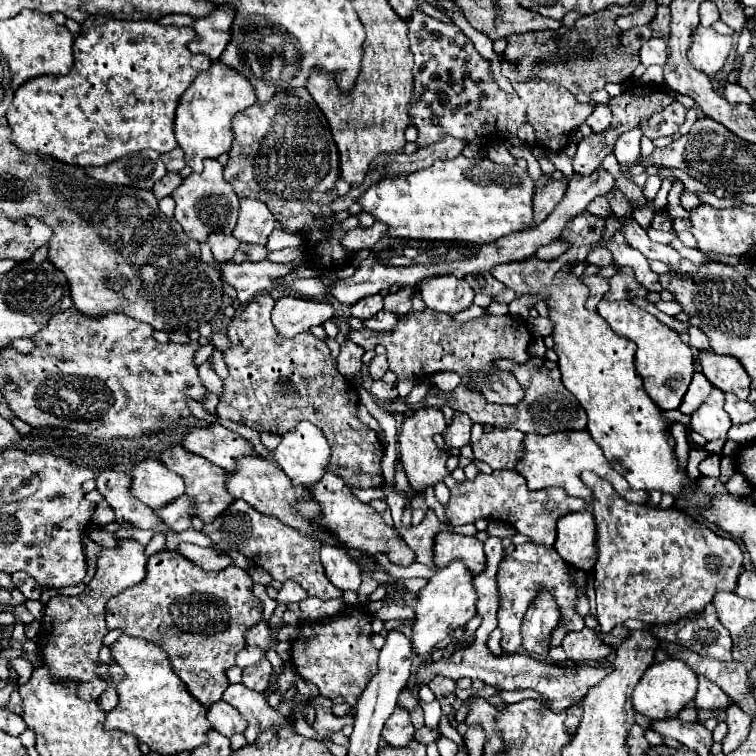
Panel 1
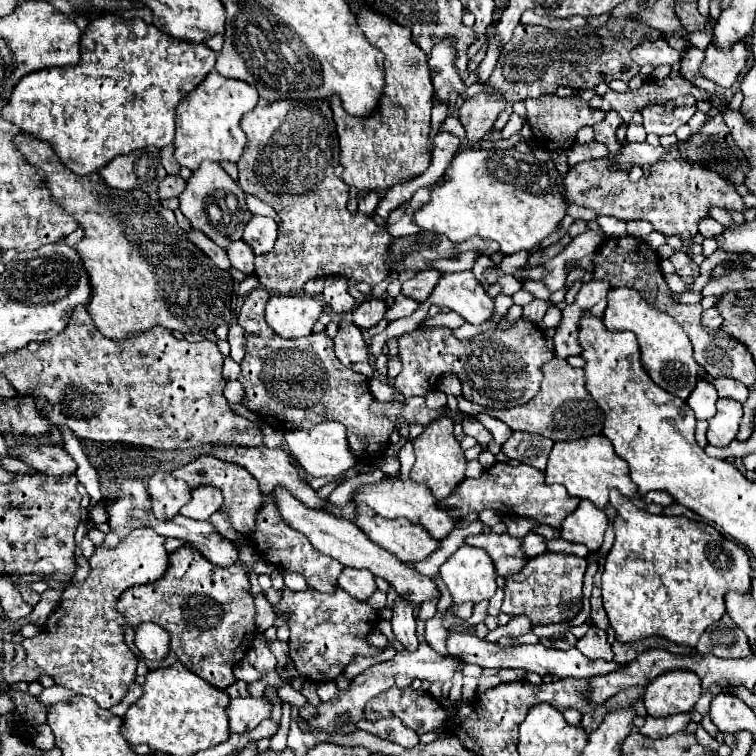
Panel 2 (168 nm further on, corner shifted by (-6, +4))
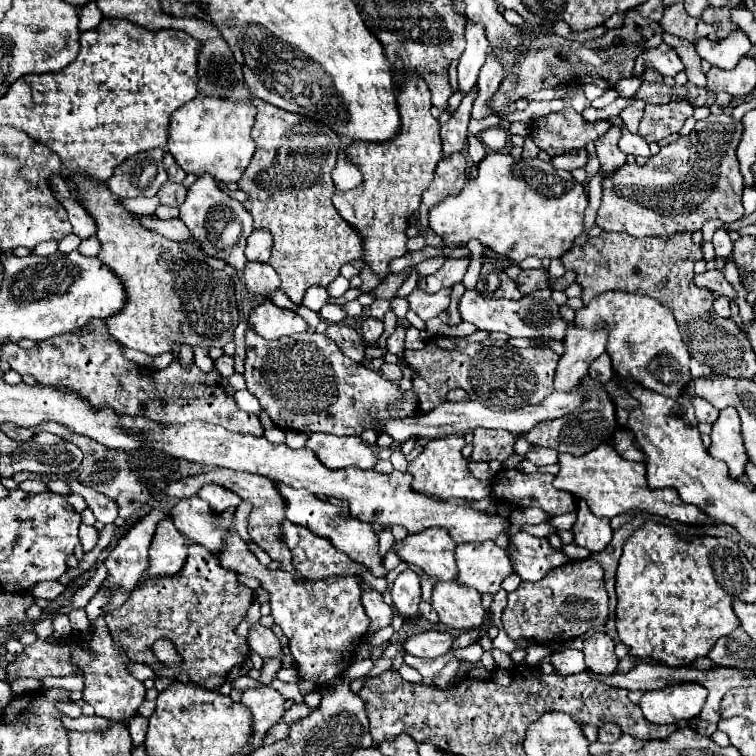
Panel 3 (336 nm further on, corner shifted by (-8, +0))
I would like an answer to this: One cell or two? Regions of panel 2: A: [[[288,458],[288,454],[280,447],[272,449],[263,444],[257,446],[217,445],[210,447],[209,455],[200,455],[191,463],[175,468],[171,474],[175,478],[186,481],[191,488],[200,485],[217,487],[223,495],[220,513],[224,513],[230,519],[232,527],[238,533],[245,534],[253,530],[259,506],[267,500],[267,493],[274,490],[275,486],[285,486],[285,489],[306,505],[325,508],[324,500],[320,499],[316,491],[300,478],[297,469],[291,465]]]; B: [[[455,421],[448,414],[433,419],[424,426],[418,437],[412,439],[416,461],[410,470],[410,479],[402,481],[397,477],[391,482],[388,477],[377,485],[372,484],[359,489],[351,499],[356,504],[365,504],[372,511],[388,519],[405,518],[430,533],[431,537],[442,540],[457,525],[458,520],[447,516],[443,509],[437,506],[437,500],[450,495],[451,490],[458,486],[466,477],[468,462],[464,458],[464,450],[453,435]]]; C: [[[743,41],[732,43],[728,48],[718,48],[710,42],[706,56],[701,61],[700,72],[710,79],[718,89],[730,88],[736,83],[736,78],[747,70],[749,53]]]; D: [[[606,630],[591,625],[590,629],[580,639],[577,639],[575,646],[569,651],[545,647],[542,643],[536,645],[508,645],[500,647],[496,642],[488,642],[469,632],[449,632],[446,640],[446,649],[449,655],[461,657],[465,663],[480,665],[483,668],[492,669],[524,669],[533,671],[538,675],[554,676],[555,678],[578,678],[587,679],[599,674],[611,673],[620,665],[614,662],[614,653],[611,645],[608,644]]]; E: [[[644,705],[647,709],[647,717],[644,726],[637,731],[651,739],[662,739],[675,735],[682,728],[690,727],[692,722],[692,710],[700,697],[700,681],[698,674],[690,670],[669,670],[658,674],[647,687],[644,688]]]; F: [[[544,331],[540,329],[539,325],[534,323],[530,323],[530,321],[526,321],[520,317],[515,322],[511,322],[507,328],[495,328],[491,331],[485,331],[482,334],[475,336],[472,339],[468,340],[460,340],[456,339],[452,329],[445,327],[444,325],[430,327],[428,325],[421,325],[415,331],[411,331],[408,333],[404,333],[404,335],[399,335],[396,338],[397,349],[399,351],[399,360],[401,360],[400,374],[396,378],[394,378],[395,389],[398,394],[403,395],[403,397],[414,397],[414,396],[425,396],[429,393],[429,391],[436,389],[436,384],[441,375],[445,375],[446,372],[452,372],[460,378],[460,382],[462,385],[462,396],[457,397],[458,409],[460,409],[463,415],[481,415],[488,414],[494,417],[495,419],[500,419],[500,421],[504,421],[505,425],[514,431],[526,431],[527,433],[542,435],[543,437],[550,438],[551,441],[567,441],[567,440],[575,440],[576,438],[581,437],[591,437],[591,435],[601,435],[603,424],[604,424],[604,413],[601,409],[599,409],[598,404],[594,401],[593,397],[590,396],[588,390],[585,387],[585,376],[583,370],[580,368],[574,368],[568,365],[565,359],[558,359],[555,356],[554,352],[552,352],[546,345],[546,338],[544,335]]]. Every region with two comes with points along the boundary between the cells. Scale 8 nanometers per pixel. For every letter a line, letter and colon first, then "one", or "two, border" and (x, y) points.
A: two, border (209, 455), (211, 454), (222, 460), (239, 464), (253, 478), (259, 490), (265, 496)
B: two, border (409, 480), (412, 479), (423, 483), (436, 500)
C: one
D: two, border (575, 645), (587, 658), (613, 660)
E: two, border (691, 711), (677, 712), (663, 717), (648, 715)
F: two, border (555, 356), (541, 366), (539, 388), (524, 404), (488, 408), (462, 396)

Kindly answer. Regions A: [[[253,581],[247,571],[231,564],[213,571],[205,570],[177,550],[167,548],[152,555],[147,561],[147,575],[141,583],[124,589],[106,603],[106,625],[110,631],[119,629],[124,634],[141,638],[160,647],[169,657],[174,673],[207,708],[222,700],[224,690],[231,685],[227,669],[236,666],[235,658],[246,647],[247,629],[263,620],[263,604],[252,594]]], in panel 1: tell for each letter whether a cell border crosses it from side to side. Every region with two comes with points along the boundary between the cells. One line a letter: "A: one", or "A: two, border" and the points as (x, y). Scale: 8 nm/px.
A: one

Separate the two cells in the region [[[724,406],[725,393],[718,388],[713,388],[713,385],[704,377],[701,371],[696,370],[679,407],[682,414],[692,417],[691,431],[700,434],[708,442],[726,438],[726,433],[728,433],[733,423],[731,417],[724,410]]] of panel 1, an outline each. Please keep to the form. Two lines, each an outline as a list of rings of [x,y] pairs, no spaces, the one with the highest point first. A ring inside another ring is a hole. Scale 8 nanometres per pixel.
[[[699,369],[696,370],[682,398],[682,404],[680,404],[679,410],[684,415],[692,416],[692,414],[696,413],[698,408],[703,405],[703,402],[708,398],[708,394],[711,393],[712,389],[713,385],[711,385],[710,381],[704,377]]]
[[[713,388],[703,405],[692,414],[691,431],[700,434],[708,442],[726,438],[726,433],[733,423],[724,406],[725,393],[718,388]]]

